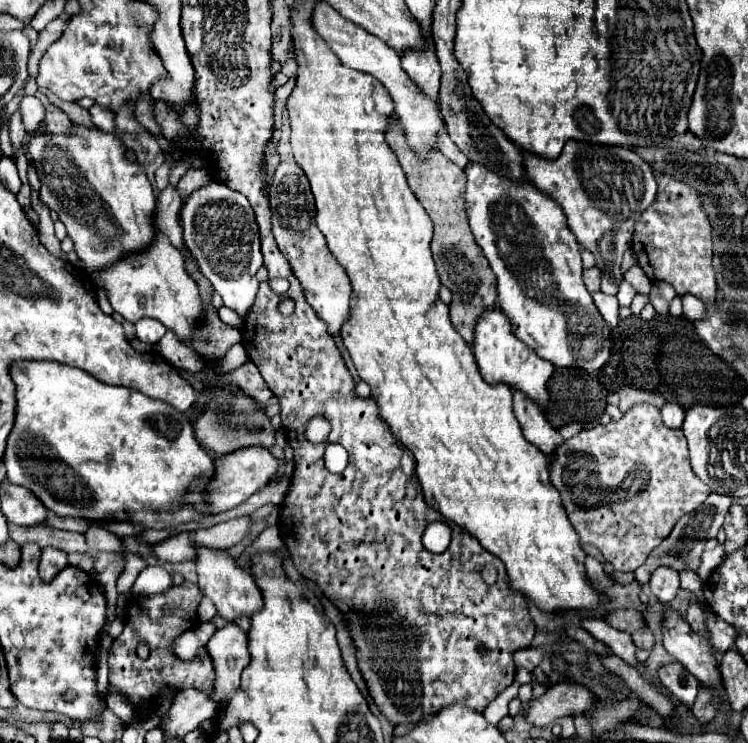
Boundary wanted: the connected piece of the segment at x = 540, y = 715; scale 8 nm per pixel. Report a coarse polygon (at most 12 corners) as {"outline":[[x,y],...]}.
{"outline":[[579,683],[551,685],[523,717],[543,727],[563,715],[587,713],[593,693]]}

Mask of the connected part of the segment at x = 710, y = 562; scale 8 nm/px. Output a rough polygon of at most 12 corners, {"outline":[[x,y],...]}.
{"outline":[[723,545],[703,551],[697,575],[707,581],[725,553]]}

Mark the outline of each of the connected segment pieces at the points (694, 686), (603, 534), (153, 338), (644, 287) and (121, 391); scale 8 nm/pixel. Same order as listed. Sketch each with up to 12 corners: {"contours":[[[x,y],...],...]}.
{"contours":[[[679,661],[661,665],[657,677],[685,705],[699,683]],[[637,405],[549,473],[581,543],[635,571],[711,493]],[[155,319],[135,323],[137,337],[151,345],[159,343],[167,329]],[[639,265],[625,271],[625,281],[637,293],[649,293],[651,281]],[[15,361],[7,479],[59,517],[173,527],[213,461],[189,415]]]}

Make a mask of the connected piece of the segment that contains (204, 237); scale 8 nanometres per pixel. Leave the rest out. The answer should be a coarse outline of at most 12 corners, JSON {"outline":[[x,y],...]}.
{"outline":[[209,181],[185,199],[187,251],[243,325],[259,291],[249,201]]}

